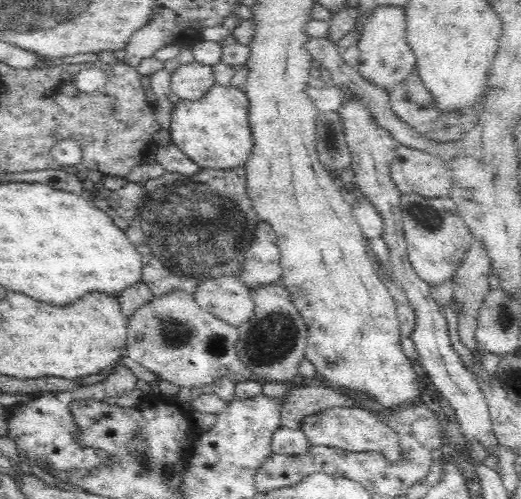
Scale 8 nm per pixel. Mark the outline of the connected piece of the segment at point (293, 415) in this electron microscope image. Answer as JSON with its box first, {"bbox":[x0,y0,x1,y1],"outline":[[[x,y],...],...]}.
{"bbox":[281,385,357,430],"outline":[[[303,385],[288,389],[281,409],[281,427],[301,430],[301,423],[306,417],[324,409],[334,407],[356,407],[357,400],[346,390],[342,392],[326,386]]]}

